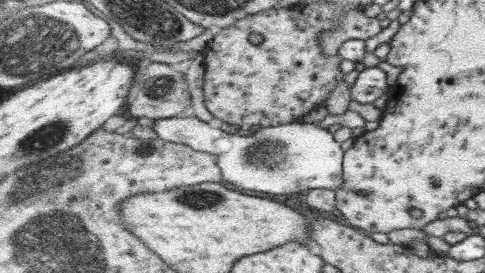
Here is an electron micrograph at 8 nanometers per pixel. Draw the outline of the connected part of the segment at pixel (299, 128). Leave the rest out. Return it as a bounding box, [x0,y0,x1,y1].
[153,115,346,195]

